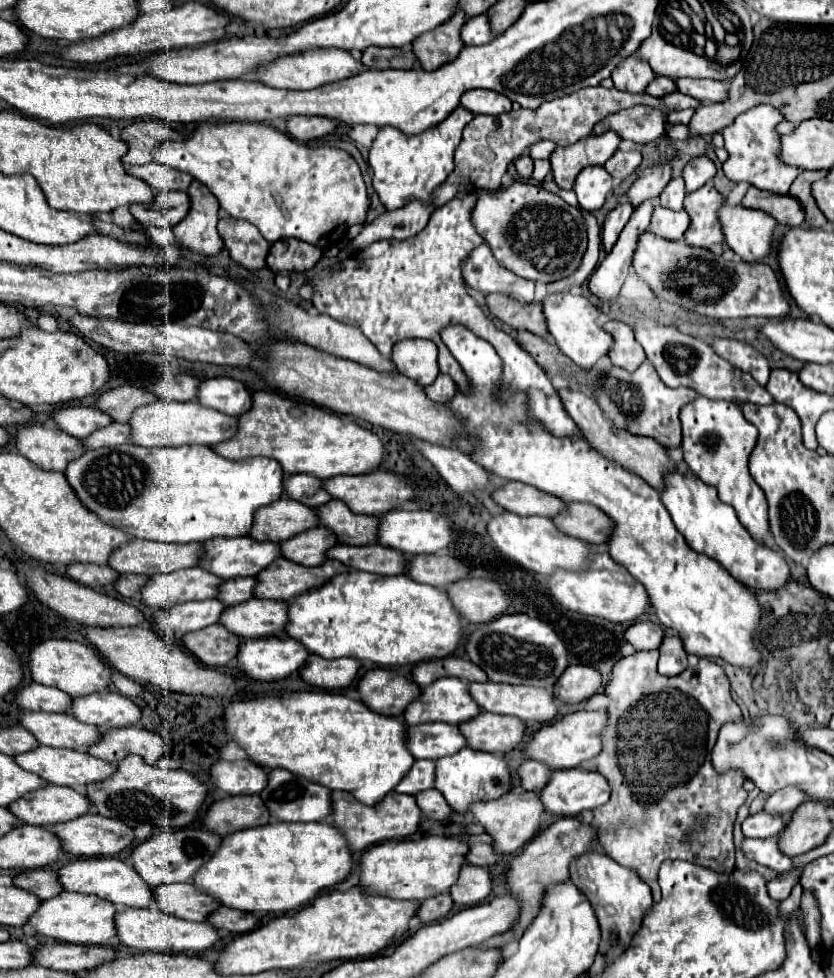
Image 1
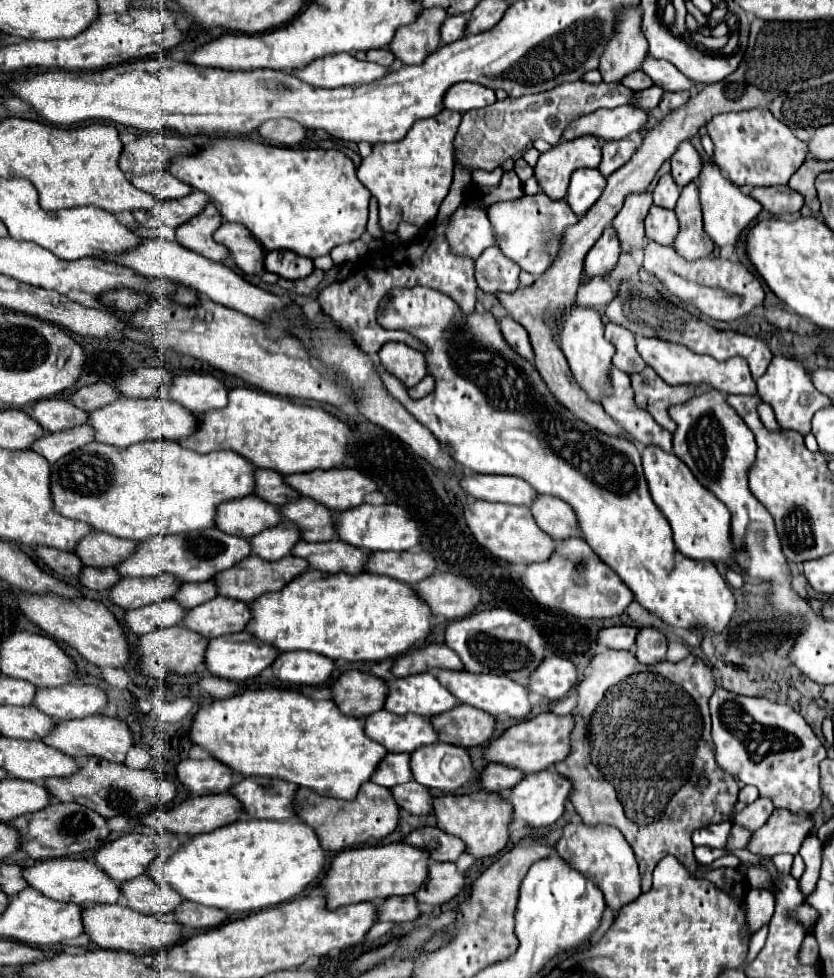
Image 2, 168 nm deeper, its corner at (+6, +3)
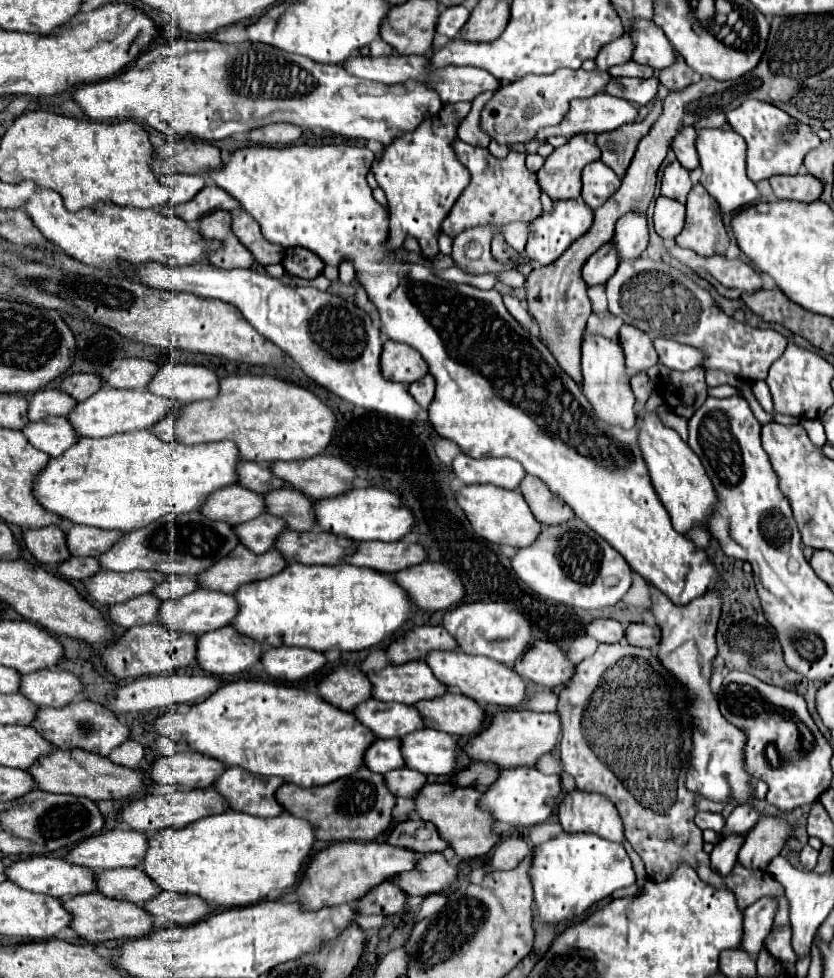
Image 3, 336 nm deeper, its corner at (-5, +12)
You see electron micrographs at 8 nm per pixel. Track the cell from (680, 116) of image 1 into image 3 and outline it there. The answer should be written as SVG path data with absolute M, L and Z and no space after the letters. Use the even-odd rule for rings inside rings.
M676 54L676 62L664 70L658 72L658 80L668 88L668 90L682 90L688 84L692 84L692 70L688 68L688 64L684 62L684 58L680 58L680 54Z

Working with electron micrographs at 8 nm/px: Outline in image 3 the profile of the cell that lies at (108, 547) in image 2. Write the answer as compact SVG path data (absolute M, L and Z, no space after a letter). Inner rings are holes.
M72 526L66 532L66 546L72 556L100 556L108 550L122 532L118 530L100 530L94 526Z

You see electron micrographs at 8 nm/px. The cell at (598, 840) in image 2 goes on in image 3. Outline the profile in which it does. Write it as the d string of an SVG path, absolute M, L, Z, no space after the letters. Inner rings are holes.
M570 790L558 804L558 820L566 832L592 832L612 842L624 842L618 810L600 794Z

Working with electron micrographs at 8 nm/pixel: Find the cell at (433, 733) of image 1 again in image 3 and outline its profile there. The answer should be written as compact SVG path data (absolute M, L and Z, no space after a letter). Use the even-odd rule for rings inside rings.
M368 698L352 712L358 722L368 726L378 738L402 738L424 728L420 712L414 706L400 706Z

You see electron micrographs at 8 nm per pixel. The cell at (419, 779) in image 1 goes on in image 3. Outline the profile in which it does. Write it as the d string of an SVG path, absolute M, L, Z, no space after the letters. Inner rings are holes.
M376 738L376 742L372 742L372 746L368 746L368 750L364 752L364 766L368 766L368 770L378 774L386 774L390 770L402 768L404 758L400 752L400 740Z

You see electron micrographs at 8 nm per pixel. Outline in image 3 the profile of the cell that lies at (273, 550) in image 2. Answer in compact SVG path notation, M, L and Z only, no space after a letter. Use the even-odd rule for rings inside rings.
M266 512L260 514L260 518L254 518L252 522L234 526L236 538L240 538L240 544L244 544L254 554L264 554L266 550L270 550L284 528L286 528L286 522L282 518L276 518Z

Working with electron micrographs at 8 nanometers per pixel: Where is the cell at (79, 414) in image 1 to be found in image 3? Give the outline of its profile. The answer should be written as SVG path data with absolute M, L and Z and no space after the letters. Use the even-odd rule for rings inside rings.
M44 388L28 400L28 420L38 422L48 416L66 416L76 406L76 400L56 388Z

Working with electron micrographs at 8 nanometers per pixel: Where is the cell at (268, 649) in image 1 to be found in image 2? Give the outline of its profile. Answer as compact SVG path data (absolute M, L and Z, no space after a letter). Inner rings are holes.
M239 633L211 639L205 653L205 665L217 677L245 681L271 667L277 655L279 651L269 643Z

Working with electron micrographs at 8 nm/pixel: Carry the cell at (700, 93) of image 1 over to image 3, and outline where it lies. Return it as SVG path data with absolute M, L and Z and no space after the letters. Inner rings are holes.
M634 18L630 26L630 36L634 40L634 62L648 64L654 70L662 70L674 64L674 48L668 38L664 38L660 26L656 26L652 20Z

